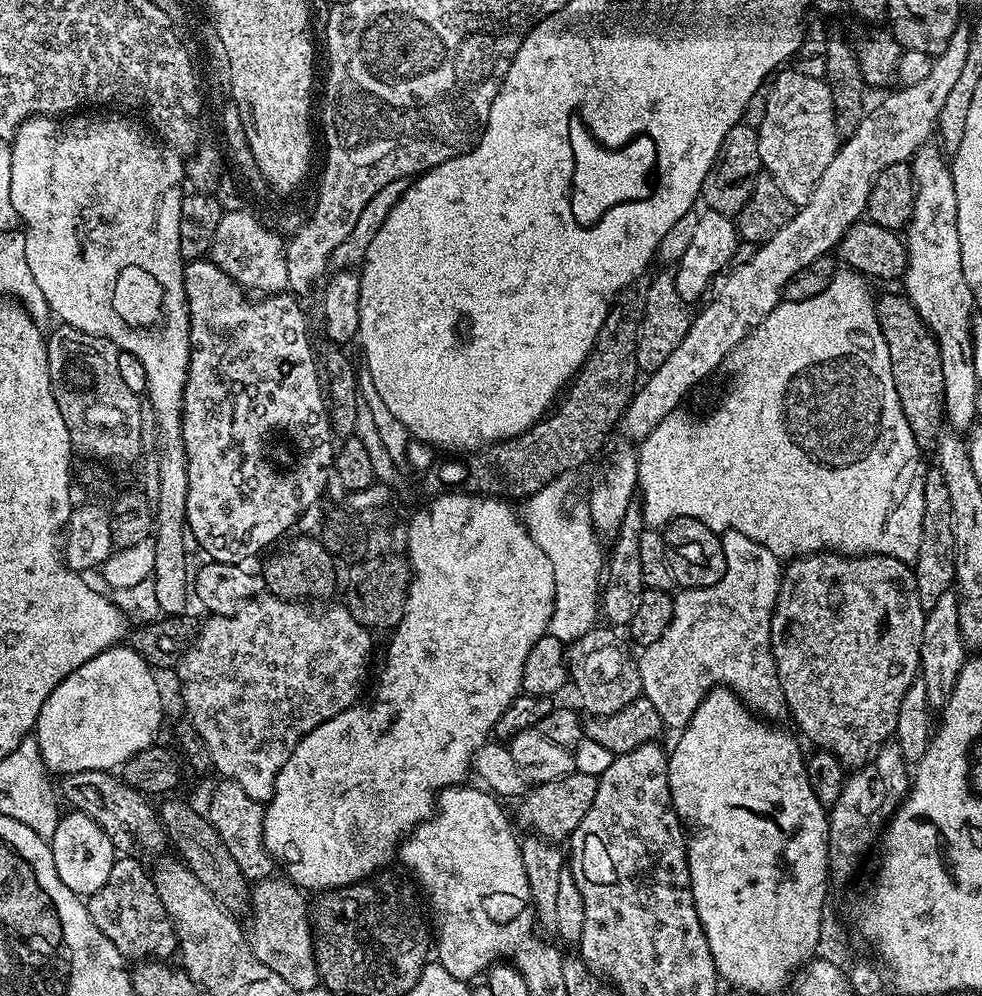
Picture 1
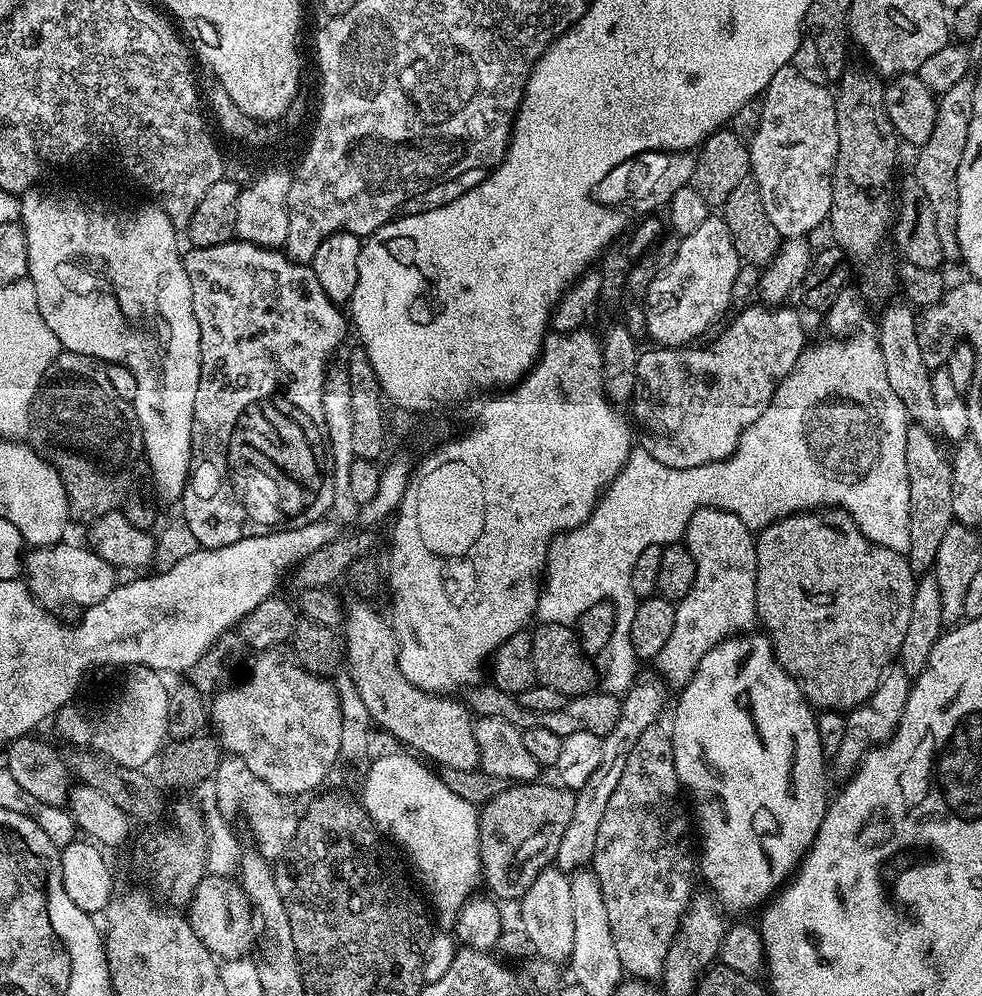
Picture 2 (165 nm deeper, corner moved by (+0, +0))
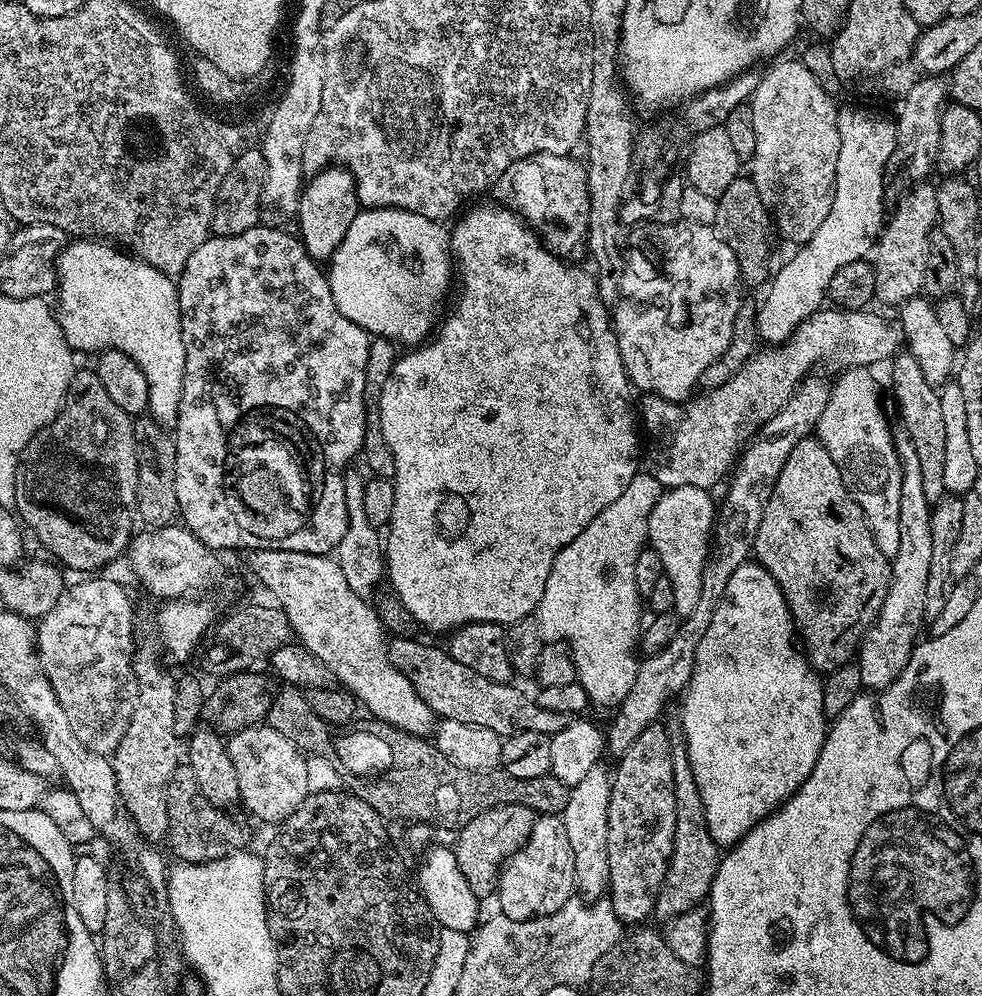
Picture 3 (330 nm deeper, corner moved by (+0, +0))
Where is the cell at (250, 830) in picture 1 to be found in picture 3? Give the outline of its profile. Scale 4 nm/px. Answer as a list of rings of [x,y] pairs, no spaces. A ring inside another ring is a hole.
[[[257,726],[231,733],[226,743],[230,762],[234,762],[234,770],[238,770],[240,804],[248,807],[258,819],[273,826],[294,815],[298,806],[302,806],[304,799],[310,795],[306,756],[294,746],[294,742],[270,726]]]

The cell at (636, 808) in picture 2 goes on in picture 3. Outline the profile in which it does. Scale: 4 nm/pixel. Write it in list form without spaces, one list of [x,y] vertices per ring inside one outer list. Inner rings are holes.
[[[663,723],[646,726],[638,738],[630,745],[626,754],[618,757],[620,764],[614,768],[612,793],[608,811],[608,829],[606,830],[606,854],[610,858],[608,892],[614,914],[628,926],[636,926],[647,916],[653,915],[658,898],[658,890],[666,878],[670,854],[674,850],[674,766],[670,766],[669,733],[664,733]]]

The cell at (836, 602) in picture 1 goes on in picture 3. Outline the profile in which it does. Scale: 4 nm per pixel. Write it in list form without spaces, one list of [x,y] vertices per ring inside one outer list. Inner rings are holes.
[[[819,438],[798,442],[798,446],[790,450],[790,458],[786,458],[786,466],[782,466],[782,474],[778,474],[766,514],[762,514],[762,526],[758,526],[754,560],[772,575],[774,582],[778,582],[813,669],[827,674],[849,663],[876,621],[886,598],[892,565],[889,557],[878,550],[878,542],[874,542],[872,527],[864,517],[862,506],[848,492],[834,458],[830,458],[828,448]]]

